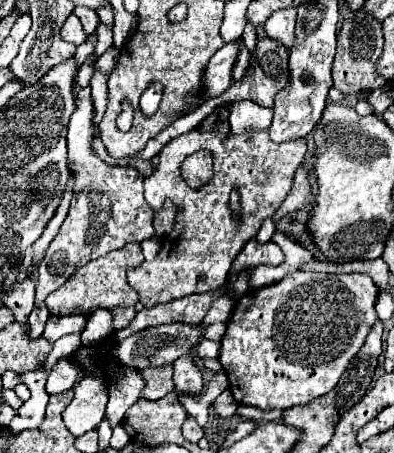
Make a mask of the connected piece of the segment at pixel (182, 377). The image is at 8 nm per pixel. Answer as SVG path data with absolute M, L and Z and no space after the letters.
M184 355L174 363L174 391L180 393L190 393L198 395L202 391L202 373L200 367L194 363L192 355Z

